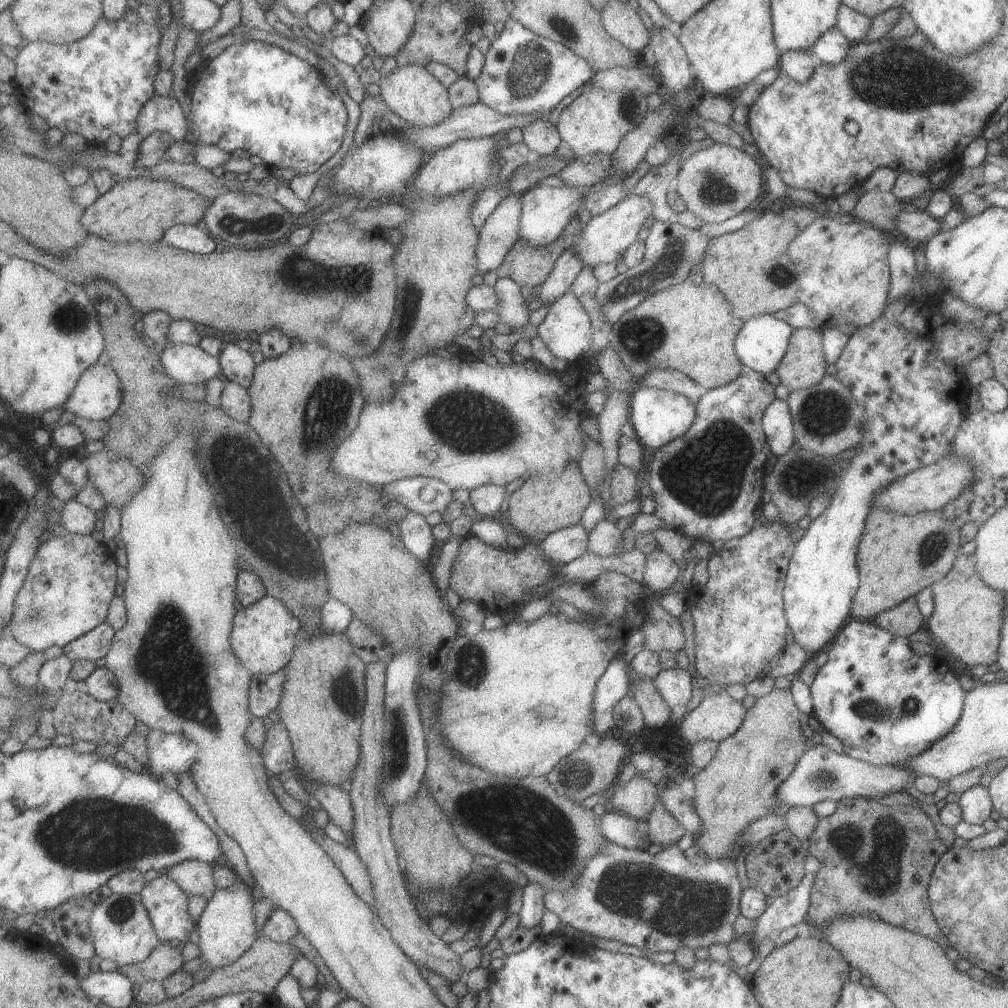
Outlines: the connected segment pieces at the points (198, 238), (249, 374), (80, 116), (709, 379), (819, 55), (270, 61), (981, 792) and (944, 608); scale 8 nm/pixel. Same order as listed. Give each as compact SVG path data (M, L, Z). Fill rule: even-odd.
M180 224L165 232L165 238L161 243L181 250L208 255L214 251L213 239L214 237L205 228Z
M237 343L223 345L223 352L219 356L224 375L231 382L237 382L246 389L253 386L255 372L258 364L255 364L251 352L240 348Z
M105 15L101 18L97 28L93 28L93 32L79 42L73 44L54 45L47 41L33 42L25 44L20 50L13 53L16 63L16 95L19 96L29 110L30 114L43 116L49 120L51 128L58 128L65 135L67 134L80 134L85 137L90 145L103 145L112 136L129 136L131 133L139 133L141 111L144 110L145 104L155 96L155 77L159 74L159 44L161 44L162 32L159 32L157 26L149 24L148 22L141 21L141 24L133 24L126 19L107 20Z
M685 280L677 286L659 290L651 296L646 295L643 302L624 312L620 319L611 325L608 345L619 356L621 364L625 366L625 370L629 372L636 385L651 370L671 368L684 373L701 388L709 390L723 386L741 374L743 365L735 354L734 342L743 323L741 319L731 316L729 302L713 284L691 284Z
M836 27L825 30L817 42L811 46L809 52L816 61L829 64L839 64L845 60L851 43L847 40Z
M239 41L237 44L227 47L219 55L211 60L203 61L203 65L194 65L194 70L188 72L188 79L192 88L190 89L192 95L192 102L190 104L190 129L196 137L195 143L203 144L203 146L218 146L225 152L235 152L235 150L247 150L251 155L259 156L263 162L269 168L290 168L299 172L299 174L311 174L316 173L325 162L330 158L333 158L339 148L343 146L343 138L345 138L345 132L347 132L347 106L345 102L337 94L331 92L331 88L323 82L321 73L317 68L311 66L309 62L305 62L302 58L299 58L297 54L288 52L275 46L274 44L268 44L264 41Z
M977 784L960 794L957 800L962 812L962 820L967 824L983 824L989 818L992 802L985 786Z
M961 552L953 560L949 572L930 586L934 600L933 614L929 616L928 630L943 644L943 649L961 660L969 669L981 664L989 666L997 660L1001 636L1001 608L1006 608L1002 592L987 586L977 574L974 556Z

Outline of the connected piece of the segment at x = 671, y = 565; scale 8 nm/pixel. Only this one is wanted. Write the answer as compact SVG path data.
M660 548L645 555L643 584L653 595L669 589L677 580L680 572L678 564Z

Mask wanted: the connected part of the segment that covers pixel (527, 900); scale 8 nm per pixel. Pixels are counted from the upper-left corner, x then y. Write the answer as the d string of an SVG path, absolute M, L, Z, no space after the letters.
M533 882L522 888L522 909L519 912L520 928L536 933L547 909L545 906L547 891L541 884L533 884Z

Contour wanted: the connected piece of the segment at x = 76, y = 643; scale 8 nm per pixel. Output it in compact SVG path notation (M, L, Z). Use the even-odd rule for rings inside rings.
M107 620L95 630L67 644L63 648L63 654L67 655L67 658L73 662L78 660L97 662L97 660L105 658L112 651L113 643L116 639L116 631Z

